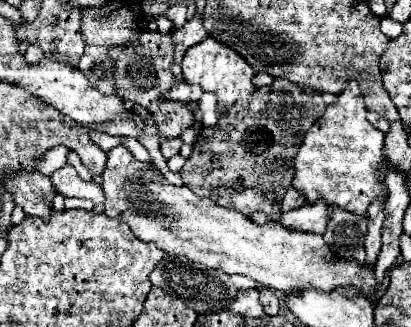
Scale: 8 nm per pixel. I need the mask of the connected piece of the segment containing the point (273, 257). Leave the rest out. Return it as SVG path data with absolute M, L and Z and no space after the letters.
M116 146L108 152L106 158L106 170L102 172L102 192L106 196L104 204L104 214L112 218L120 218L126 222L132 230L132 234L144 242L154 242L160 250L172 254L172 256L186 256L192 262L200 262L206 268L220 268L228 274L242 274L248 276L268 288L274 288L282 294L290 294L296 290L302 290L306 286L314 286L322 292L334 290L336 286L356 286L362 290L370 300L376 298L374 286L374 270L360 266L354 260L340 260L336 258L330 248L324 244L322 236L306 234L306 232L294 232L284 228L278 222L268 222L264 226L254 224L250 218L236 210L228 210L212 202L210 198L202 198L194 194L186 186L172 186L160 170L138 162L132 152L124 146Z

